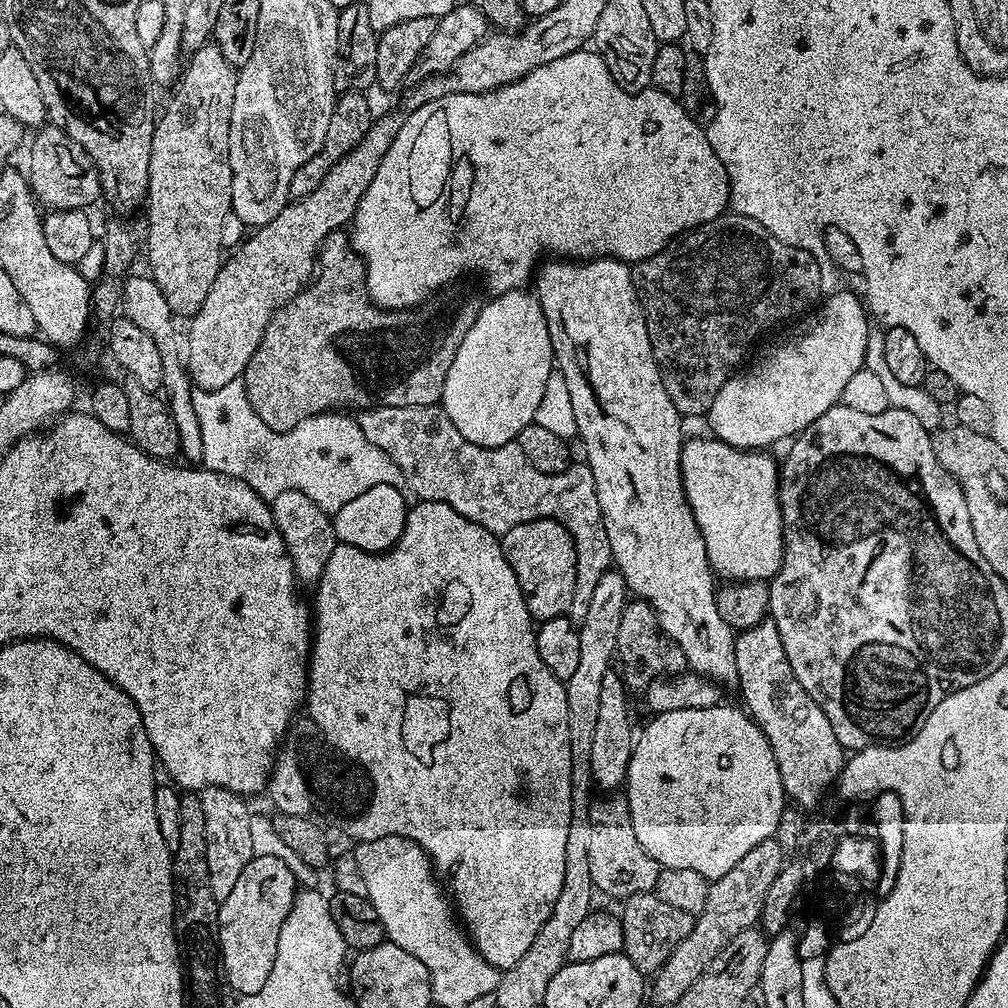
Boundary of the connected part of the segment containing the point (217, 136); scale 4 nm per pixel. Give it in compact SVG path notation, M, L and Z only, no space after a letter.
M214 42L203 44L191 53L175 85L176 93L168 109L159 113L150 142L150 178L148 179L148 268L166 303L176 318L191 318L206 302L226 249L222 230L232 210L232 171L230 170L230 114L234 106L237 69L222 55Z

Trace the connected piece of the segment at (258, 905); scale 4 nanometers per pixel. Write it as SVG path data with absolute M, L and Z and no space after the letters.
M253 856L252 861L238 874L238 882L230 895L219 901L216 936L220 938L220 963L228 987L233 993L245 996L258 994L270 970L274 970L274 954L278 954L278 934L290 906L294 902L298 885L296 876L278 858Z

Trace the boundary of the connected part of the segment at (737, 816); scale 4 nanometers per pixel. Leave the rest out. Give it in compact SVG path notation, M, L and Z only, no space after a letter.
M727 702L712 708L657 712L651 718L635 737L628 766L626 799L634 835L661 868L698 870L710 882L722 878L758 842L776 835L786 797L774 750L747 711L740 706L731 708Z

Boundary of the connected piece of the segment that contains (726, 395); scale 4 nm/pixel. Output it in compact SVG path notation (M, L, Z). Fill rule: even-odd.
M844 291L831 293L819 307L809 311L799 321L800 329L789 340L782 341L769 356L762 357L757 364L749 363L743 370L728 377L722 390L714 394L714 402L706 413L706 421L712 427L711 435L715 439L735 448L768 450L784 435L799 436L803 428L810 426L810 422L822 418L826 410L840 403L846 381L865 367L864 355L870 331L870 316L861 297L859 300L854 293Z

